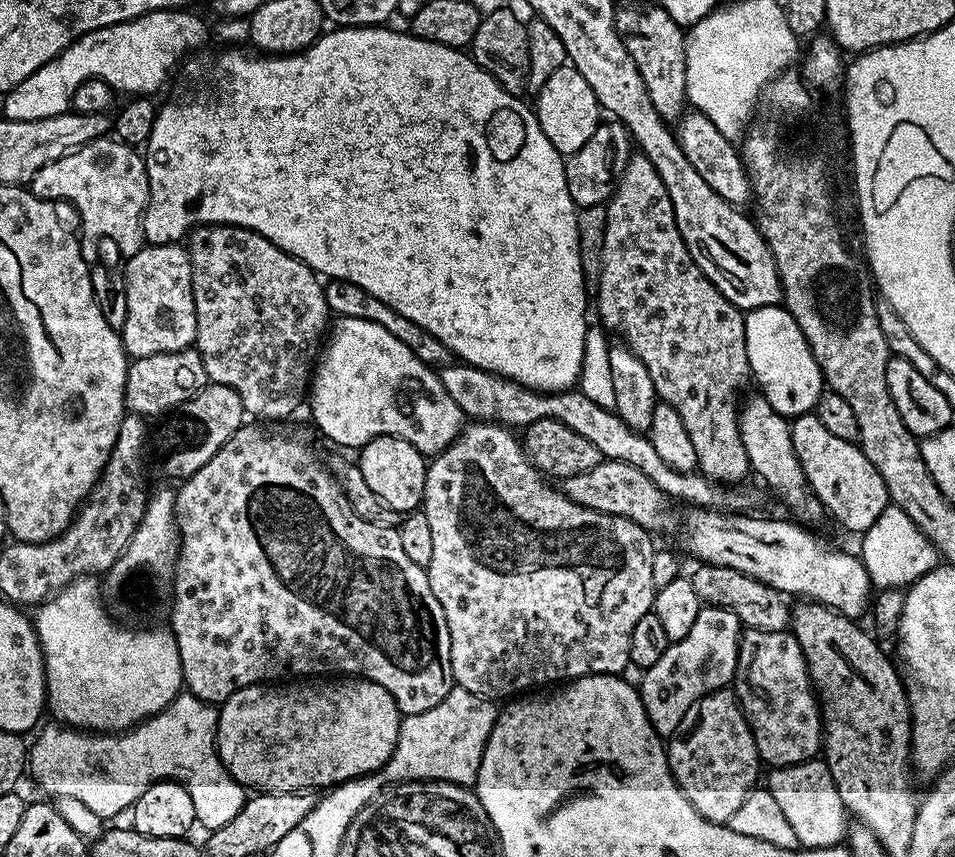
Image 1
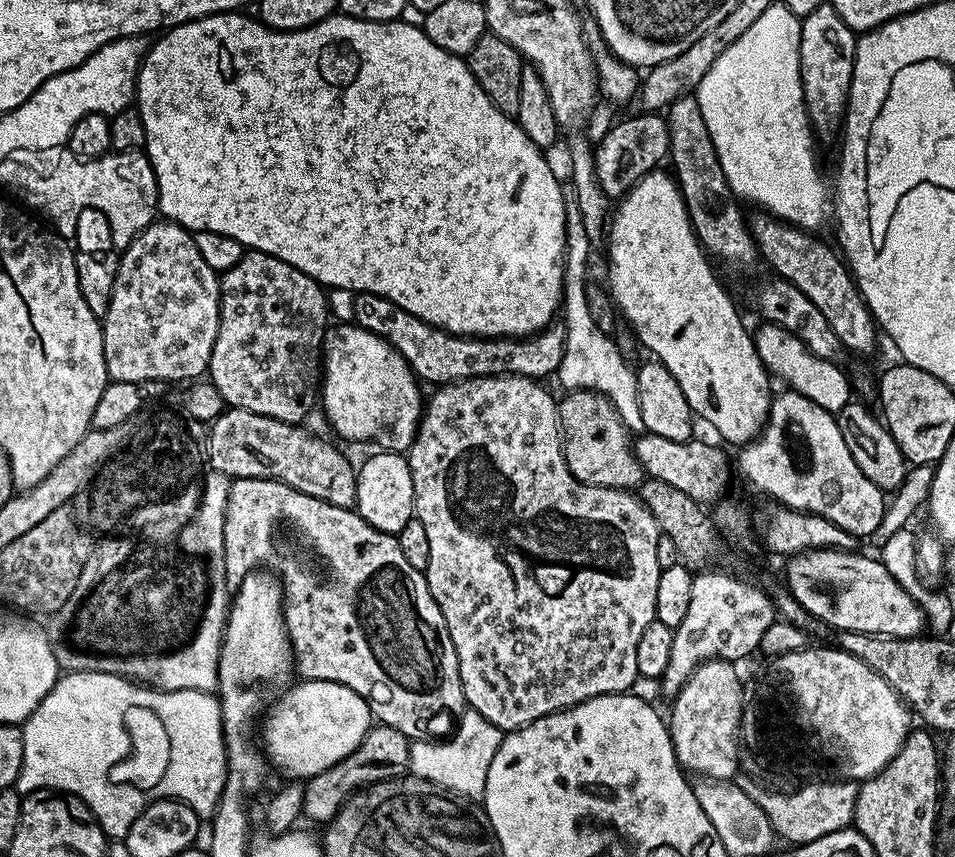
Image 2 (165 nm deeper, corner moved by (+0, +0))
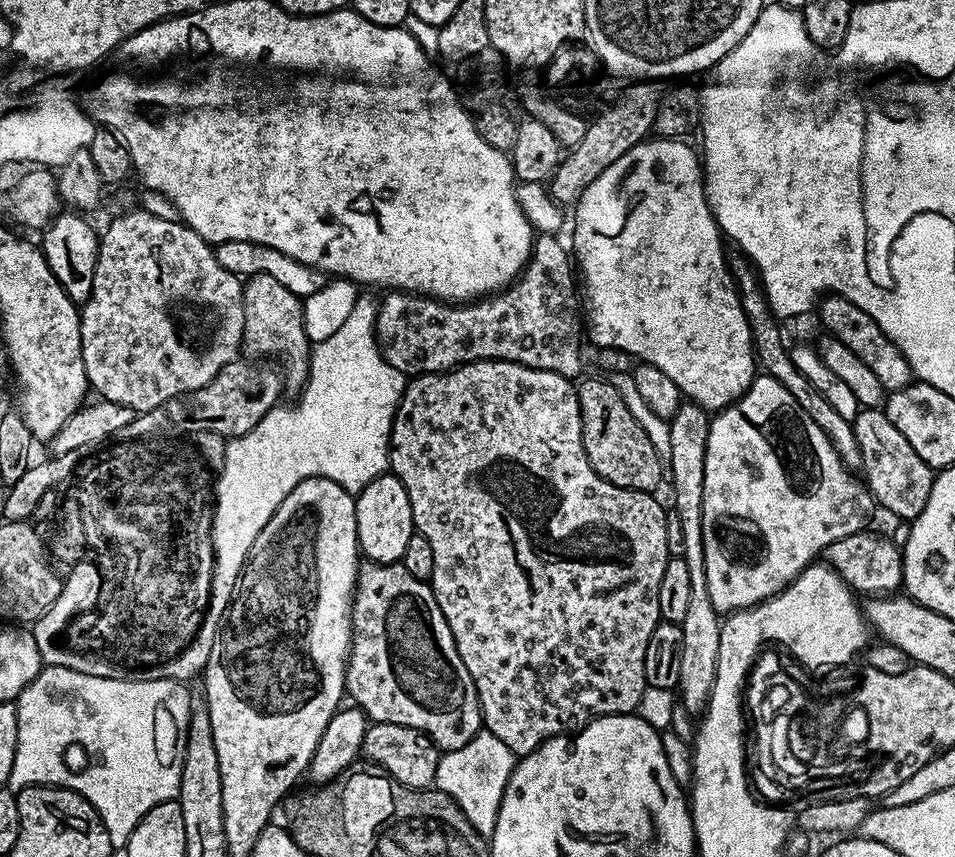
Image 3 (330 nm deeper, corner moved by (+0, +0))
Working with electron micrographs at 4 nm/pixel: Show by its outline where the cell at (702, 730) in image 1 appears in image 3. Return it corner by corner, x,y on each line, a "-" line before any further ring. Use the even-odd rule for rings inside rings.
681,402
668,421
670,426
670,483
676,495
674,510
682,522
682,559
690,573
690,603
682,625
682,674
678,685
678,700
688,712
700,714
708,707
708,699
714,686
718,666
718,642
722,616
710,602
710,590
706,590
706,562
702,546
702,486
706,482
706,438
710,438
709,409
691,402

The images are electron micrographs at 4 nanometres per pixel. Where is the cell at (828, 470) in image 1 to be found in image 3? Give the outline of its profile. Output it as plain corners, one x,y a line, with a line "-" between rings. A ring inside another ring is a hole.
767,374
757,375
752,385
734,403
727,404
712,416
710,422
710,438
706,438
706,482
702,486
702,546
706,562
706,590
710,590
710,602
714,602
716,611
721,614
740,612
744,608
752,608
771,596
777,596
783,588
787,588
819,554
827,553
829,546
849,534
858,534
869,527
868,515
874,509
872,493
859,479
856,480
851,471
844,467
838,458
834,446
826,438
826,434
814,421
810,414
798,406
798,398
782,386
782,382

